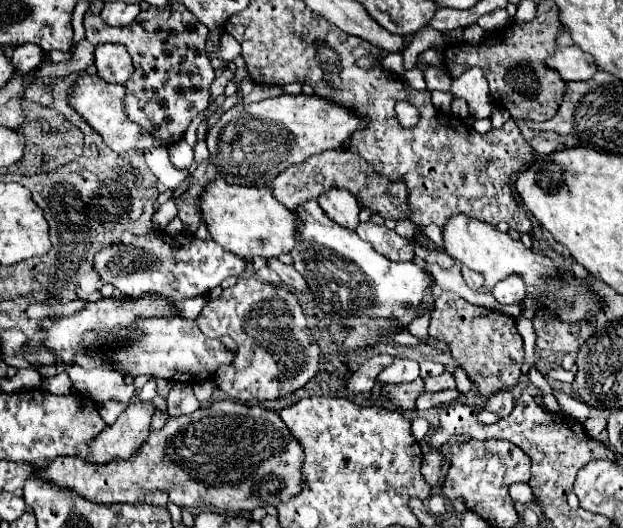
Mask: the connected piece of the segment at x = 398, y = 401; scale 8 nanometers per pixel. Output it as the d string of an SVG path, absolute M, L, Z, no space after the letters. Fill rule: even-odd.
M416 378L410 384L384 384L382 396L390 400L398 410L414 410L418 396L424 392L424 378Z

